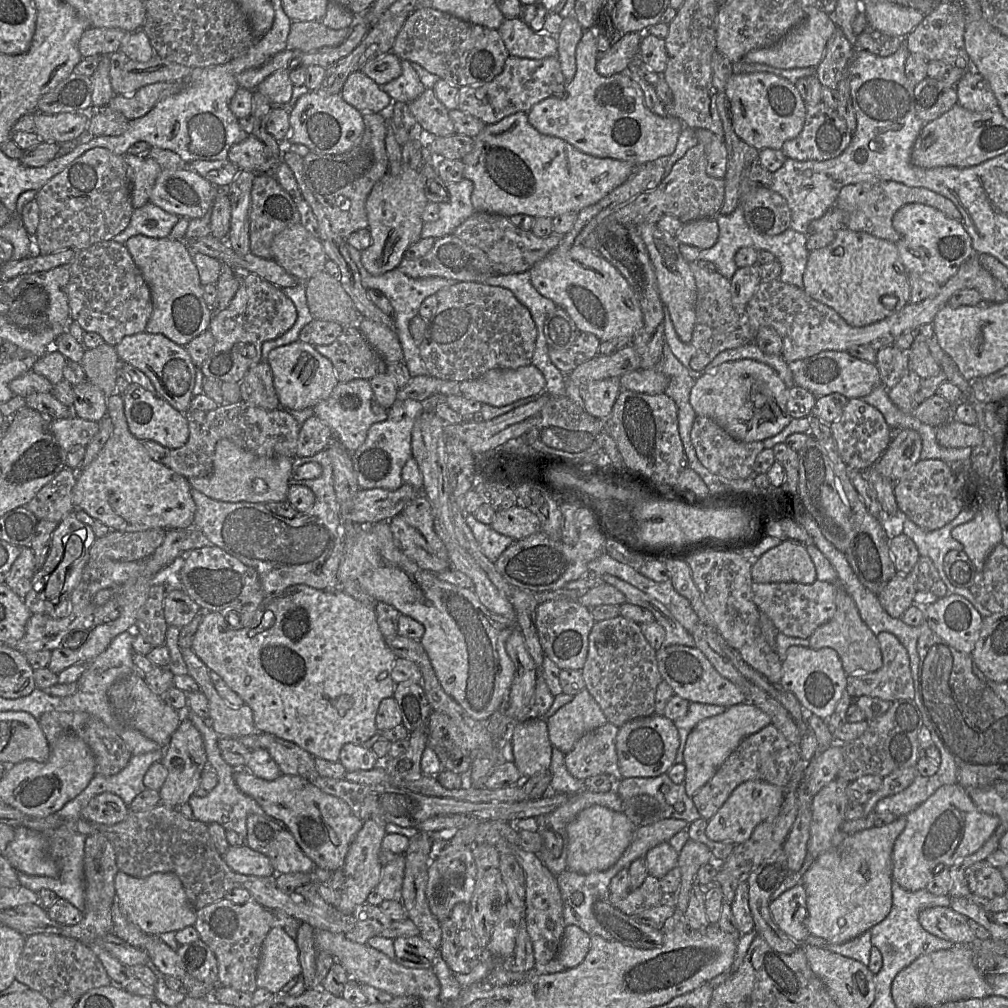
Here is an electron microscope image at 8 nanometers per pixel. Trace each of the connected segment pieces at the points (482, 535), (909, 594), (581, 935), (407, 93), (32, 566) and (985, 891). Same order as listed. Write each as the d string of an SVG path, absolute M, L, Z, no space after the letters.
M471 514L465 515L465 523L470 527L480 551L493 563L515 542L513 538L496 532L491 525L479 522Z
M897 574L877 595L884 610L893 618L901 618L914 604L917 593L915 585L909 581L908 574Z
M565 926L558 953L554 959L565 969L576 967L585 959L590 942L590 935L578 926Z
M400 60L402 65L401 75L387 84L379 85L393 101L409 104L418 98L427 88L421 82L411 62Z
M22 547L21 553L14 561L4 584L15 594L24 599L32 590L32 580L37 570L32 549Z
M986 860L976 862L965 870L965 878L972 894L989 900L1005 894L1007 882L1004 880L999 868L991 866Z

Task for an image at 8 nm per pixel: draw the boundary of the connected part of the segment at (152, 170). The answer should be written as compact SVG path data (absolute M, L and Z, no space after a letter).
M127 153L124 158L129 170L131 202L136 210L150 202L151 191L163 169L146 155Z

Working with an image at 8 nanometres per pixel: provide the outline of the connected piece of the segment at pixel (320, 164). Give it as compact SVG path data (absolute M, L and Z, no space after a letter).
M363 114L365 129L358 144L337 155L317 154L303 144L292 144L289 151L304 157L304 179L322 206L332 229L346 240L352 233L368 228L366 200L373 186L389 171L385 138L388 121L383 114Z

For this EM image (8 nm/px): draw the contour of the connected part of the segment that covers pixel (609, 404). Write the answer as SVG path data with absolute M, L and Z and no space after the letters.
M620 377L593 381L587 385L584 408L594 417L606 420L621 391Z

